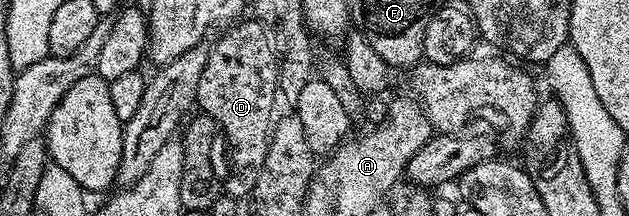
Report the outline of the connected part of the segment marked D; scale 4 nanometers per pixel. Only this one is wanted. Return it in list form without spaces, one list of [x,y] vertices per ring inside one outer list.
[[[256,19],[234,24],[217,42],[212,42],[203,79],[199,79],[197,105],[200,112],[211,115],[220,132],[229,140],[233,152],[233,174],[223,181],[223,189],[238,199],[253,192],[253,183],[260,173],[269,150],[273,108],[279,105],[277,91],[277,48],[268,29]]]

